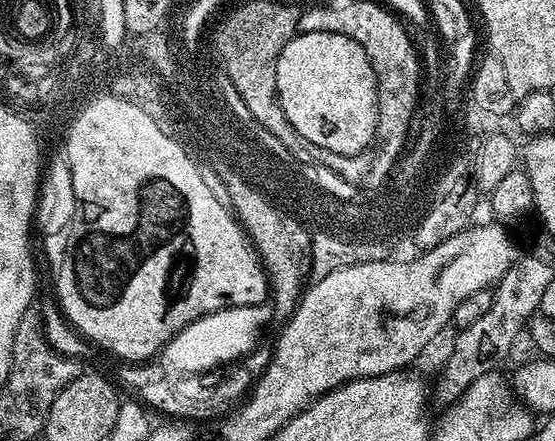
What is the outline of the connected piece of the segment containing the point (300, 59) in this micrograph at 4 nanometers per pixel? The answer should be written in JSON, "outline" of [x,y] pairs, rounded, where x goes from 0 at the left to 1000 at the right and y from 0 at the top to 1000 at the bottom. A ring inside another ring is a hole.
{"outline":[[[544,73],[526,88],[515,91],[510,113],[499,134],[499,218],[506,224],[510,259],[521,270],[530,297],[542,308],[551,329],[564,333],[566,327],[571,336],[586,336],[584,342],[587,347],[602,345],[613,354],[650,354],[656,347],[656,336],[665,324],[674,324],[679,306],[679,170],[654,113],[654,104],[647,104],[647,95],[640,95],[618,77],[604,77],[602,73]]]}

